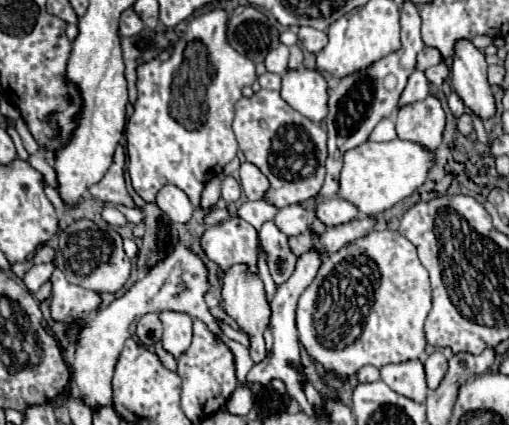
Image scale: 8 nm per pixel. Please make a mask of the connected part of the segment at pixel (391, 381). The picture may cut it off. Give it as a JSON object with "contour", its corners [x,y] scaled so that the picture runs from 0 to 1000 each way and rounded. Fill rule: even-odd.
{"contour":[[[813,845],[798,854],[778,854],[778,859],[754,859],[747,864],[747,887],[778,925],[802,939],[813,939],[817,948],[837,944],[841,915],[837,915],[829,849]]]}

